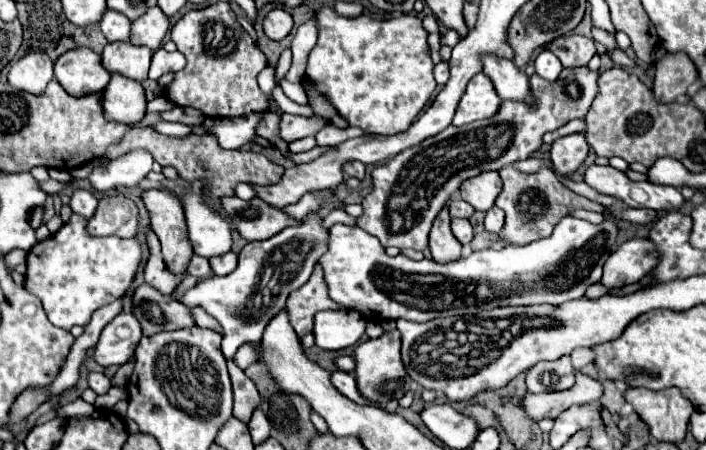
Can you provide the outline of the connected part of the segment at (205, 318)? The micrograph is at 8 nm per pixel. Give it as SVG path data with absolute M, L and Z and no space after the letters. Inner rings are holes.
M191 308L191 312L193 312L193 316L195 316L197 326L201 326L201 328L209 328L209 330L217 330L217 332L223 332L223 328L219 326L219 322L213 320L209 314L205 314L201 308Z

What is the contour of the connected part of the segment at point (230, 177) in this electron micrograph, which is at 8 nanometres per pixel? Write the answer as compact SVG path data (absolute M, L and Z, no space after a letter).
M131 126L131 130L127 130L127 134L123 136L123 140L119 140L119 144L111 144L111 148L107 148L101 160L115 160L117 156L135 148L147 148L153 154L155 162L159 162L161 166L173 166L179 172L179 178L185 182L207 180L209 188L205 194L207 198L213 198L213 200L233 196L235 186L239 182L269 186L269 184L279 182L283 176L283 166L269 162L263 154L245 152L245 150L223 150L217 144L215 136L211 134L201 134L201 136L189 134L183 138L171 138L171 136L163 136L155 132L151 126Z

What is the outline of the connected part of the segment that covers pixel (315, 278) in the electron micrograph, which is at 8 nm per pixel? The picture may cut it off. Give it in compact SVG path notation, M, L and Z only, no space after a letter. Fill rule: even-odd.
M319 264L315 266L311 278L307 284L303 284L299 290L291 292L287 298L287 314L293 330L297 332L299 338L311 332L313 316L321 310L339 310L341 306L333 302L327 294L327 284L323 280L323 270Z

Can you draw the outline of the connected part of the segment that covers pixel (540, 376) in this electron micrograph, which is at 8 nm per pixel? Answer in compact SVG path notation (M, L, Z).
M569 356L555 362L539 362L527 372L527 390L531 394L567 390L575 384L575 368Z

